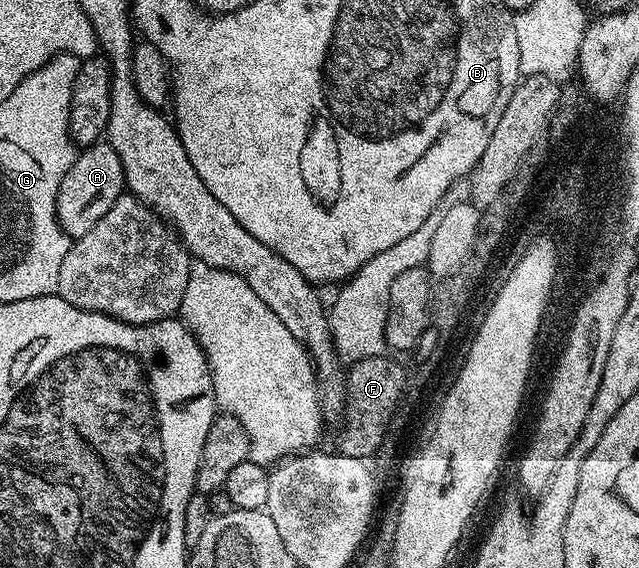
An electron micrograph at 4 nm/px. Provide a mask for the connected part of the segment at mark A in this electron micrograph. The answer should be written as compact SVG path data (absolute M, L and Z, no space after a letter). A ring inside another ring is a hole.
M100 139L94 145L86 146L76 156L75 162L69 167L65 179L61 179L61 185L55 196L55 217L59 225L68 237L74 239L85 235L117 199L124 196L123 168L121 159L106 140Z

